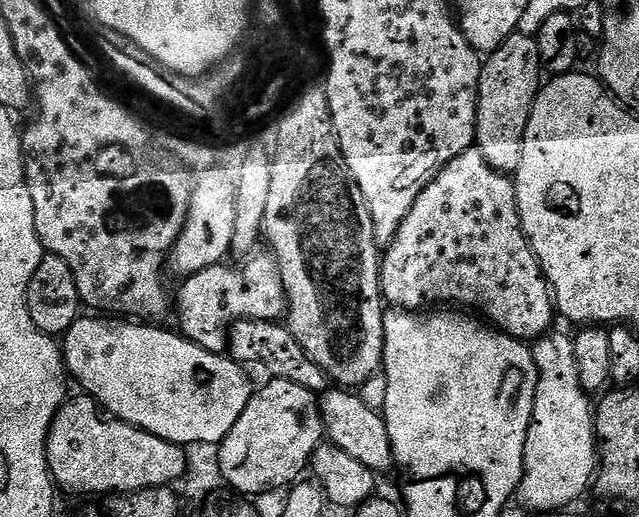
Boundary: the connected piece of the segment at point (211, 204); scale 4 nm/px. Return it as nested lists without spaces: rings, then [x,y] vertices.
[[[220,164],[201,171],[195,177],[192,200],[185,227],[171,250],[168,266],[180,278],[187,278],[196,272],[207,270],[225,261],[231,253],[232,236],[236,221],[237,181]]]

